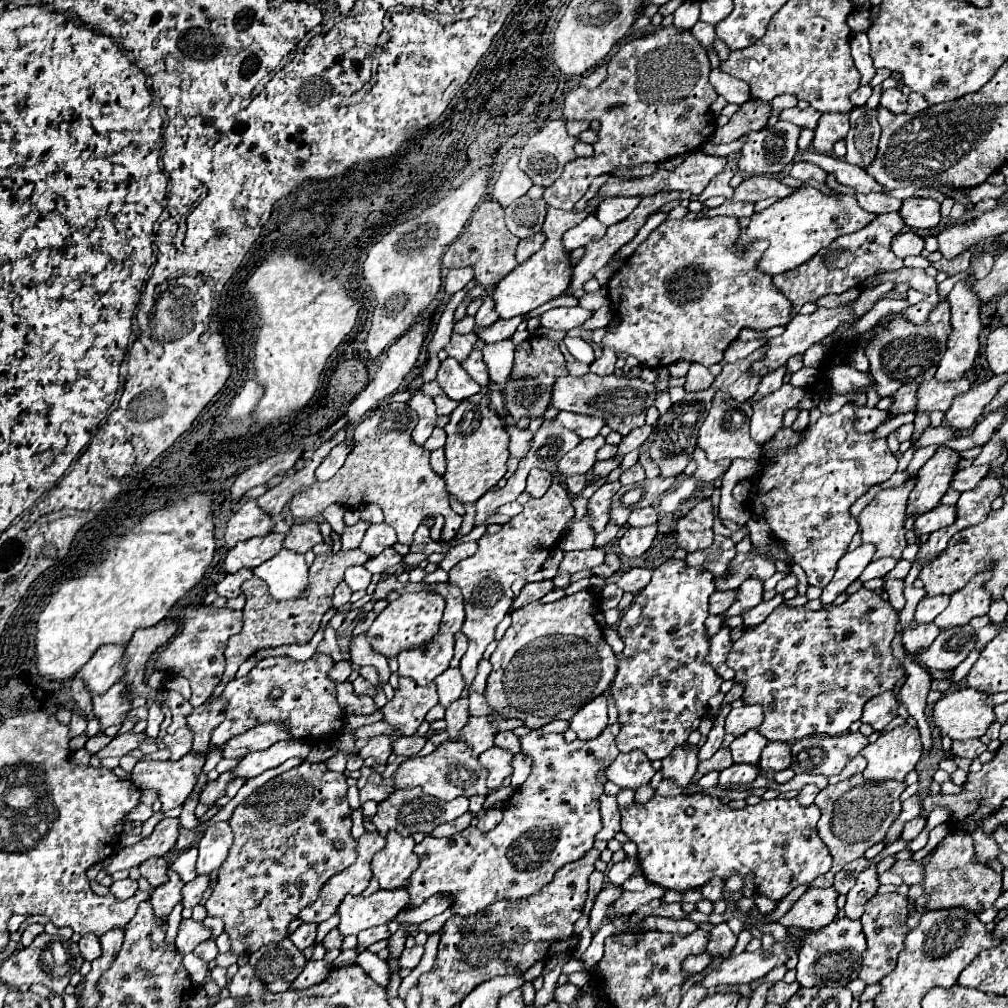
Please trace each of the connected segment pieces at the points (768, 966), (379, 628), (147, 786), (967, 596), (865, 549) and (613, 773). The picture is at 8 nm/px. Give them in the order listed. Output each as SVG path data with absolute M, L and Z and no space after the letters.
M774 944L772 954L764 956L760 950L756 952L742 952L734 958L726 958L714 972L710 972L702 982L694 986L702 986L706 990L716 988L718 984L748 984L756 978L762 978L768 974L774 966L780 966L788 960L784 946Z
M428 592L402 594L396 602L390 602L372 622L366 634L370 646L390 660L390 658L396 658L402 650L412 650L428 644L438 632L444 606L446 602L440 594L428 594Z
M188 752L184 758L180 758L178 762L154 762L154 760L140 760L136 766L134 766L134 784L140 788L140 790L152 790L158 794L158 800L162 802L162 812L170 810L170 808L176 808L180 806L186 796L192 792L194 788L194 782L196 782L196 776L198 772L202 770L204 766L204 756L206 752L202 754L194 754L194 752Z
M978 574L972 578L962 590L950 596L948 608L934 620L942 630L950 630L954 626L964 626L976 616L988 614L990 608L990 594L984 590L984 582L988 574Z
M862 544L860 548L856 548L854 552L846 552L840 562L838 562L838 568L836 568L836 574L834 578L830 580L830 584L822 590L822 596L820 596L820 602L824 606L832 604L836 600L838 594L842 594L860 574L862 570L870 564L874 556L874 546L872 544Z
M642 750L618 754L618 758L606 770L606 776L610 782L630 790L638 790L640 786L648 784L654 774L656 770L652 768L646 754L642 754Z

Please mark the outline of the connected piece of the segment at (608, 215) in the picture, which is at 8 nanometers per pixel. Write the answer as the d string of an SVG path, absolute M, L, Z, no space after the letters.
M614 196L614 198L606 198L596 208L596 218L604 226L612 226L612 224L624 220L640 204L640 200L642 198L638 198L638 196Z

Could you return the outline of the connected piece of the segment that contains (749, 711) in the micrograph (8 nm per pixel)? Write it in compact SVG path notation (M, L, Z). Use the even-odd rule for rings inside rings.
M750 704L750 706L742 706L742 708L732 708L730 714L726 716L726 732L734 734L734 736L742 736L746 730L750 728L758 728L762 722L764 714L762 714L762 706L758 704Z

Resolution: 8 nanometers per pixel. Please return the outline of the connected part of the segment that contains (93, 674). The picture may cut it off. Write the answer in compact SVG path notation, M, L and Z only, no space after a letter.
M100 646L94 652L94 658L90 658L86 666L82 666L78 676L84 680L92 696L106 692L114 682L118 682L118 678L122 676L122 654L122 646Z

